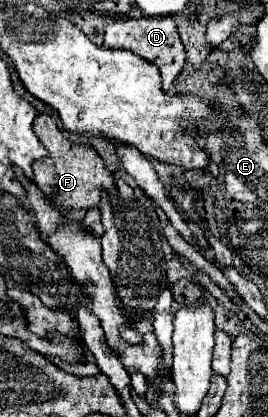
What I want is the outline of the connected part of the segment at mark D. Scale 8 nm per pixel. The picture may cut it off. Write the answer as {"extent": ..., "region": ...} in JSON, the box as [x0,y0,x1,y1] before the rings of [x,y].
{"extent":[105,17,185,93],"region":[[[141,17],[141,19],[117,19],[105,29],[105,47],[107,49],[127,49],[141,59],[153,63],[161,73],[161,89],[167,93],[171,83],[183,71],[185,49],[177,31],[177,25],[171,17]]]}

